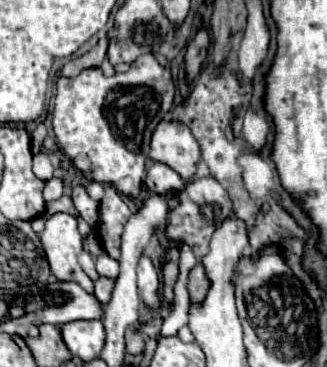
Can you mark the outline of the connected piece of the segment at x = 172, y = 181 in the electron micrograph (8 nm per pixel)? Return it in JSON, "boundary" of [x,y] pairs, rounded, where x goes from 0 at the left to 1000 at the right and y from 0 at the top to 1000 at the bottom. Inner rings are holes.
{"boundary":[[[471,441],[453,458],[440,501],[471,529],[495,529],[502,518],[550,518],[557,523],[569,512],[569,496],[532,463],[508,447],[489,447],[489,441]]]}

